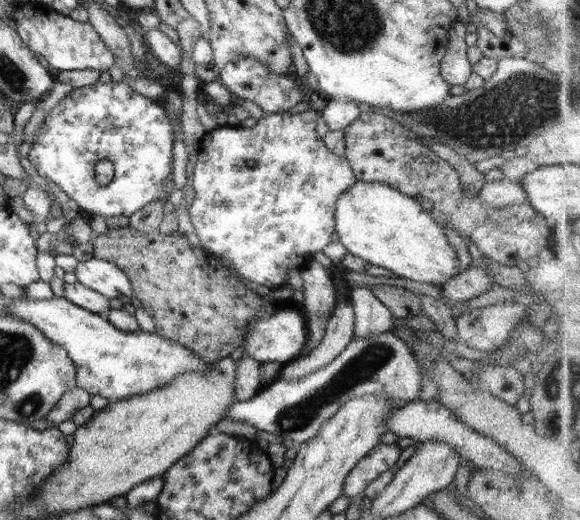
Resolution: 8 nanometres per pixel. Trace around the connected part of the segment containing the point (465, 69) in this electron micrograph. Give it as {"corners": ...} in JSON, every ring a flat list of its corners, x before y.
{"corners":[[458,19,447,32,447,49,440,61,440,74,449,85,464,85,473,73,465,44,466,25]]}

